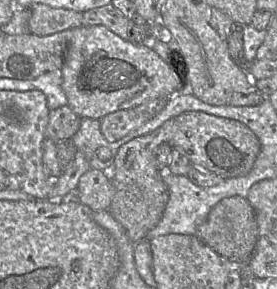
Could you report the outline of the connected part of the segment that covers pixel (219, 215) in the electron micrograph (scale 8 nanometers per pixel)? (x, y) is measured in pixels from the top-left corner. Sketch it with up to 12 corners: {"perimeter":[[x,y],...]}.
{"perimeter":[[247,198],[220,200],[196,236],[234,263],[247,263],[259,236]]}

